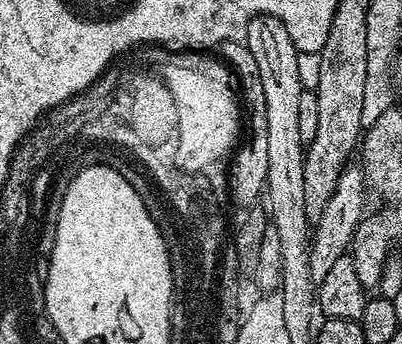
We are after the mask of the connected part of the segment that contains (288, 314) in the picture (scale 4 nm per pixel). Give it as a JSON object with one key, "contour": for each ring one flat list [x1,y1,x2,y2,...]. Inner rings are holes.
{"contour":[[253,16,245,31,244,43,248,44,255,62,259,65,259,78,263,78,263,98,267,98,267,178,264,199,267,201,271,230,279,234,283,254,281,287,283,322,290,326,309,324,315,316,317,289,311,278,309,241,311,222,307,202,303,202,303,166,307,147,299,138,299,98,303,91,299,82,297,47,287,34,287,26,274,16]]}

